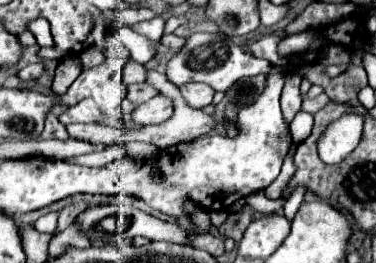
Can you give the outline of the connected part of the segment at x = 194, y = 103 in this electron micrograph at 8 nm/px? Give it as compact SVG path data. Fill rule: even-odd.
M190 83L190 85L180 85L180 93L186 99L186 103L194 109L202 109L212 103L214 89L206 83Z

